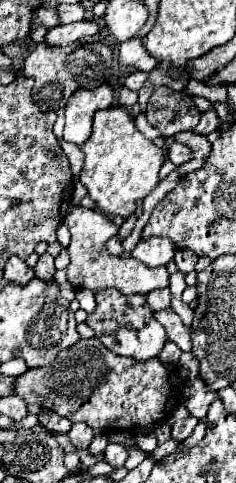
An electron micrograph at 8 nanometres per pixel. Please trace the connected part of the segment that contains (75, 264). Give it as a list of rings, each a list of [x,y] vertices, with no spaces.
[[[75,206],[65,216],[63,224],[71,232],[71,244],[67,248],[71,264],[67,266],[67,278],[75,288],[89,288],[89,290],[103,290],[103,288],[117,288],[125,296],[131,294],[147,294],[157,288],[169,286],[169,274],[167,268],[149,268],[147,264],[141,264],[135,258],[119,258],[107,252],[105,244],[113,234],[117,234],[119,226],[113,224],[113,220],[99,212],[99,210],[87,210],[81,206]]]

